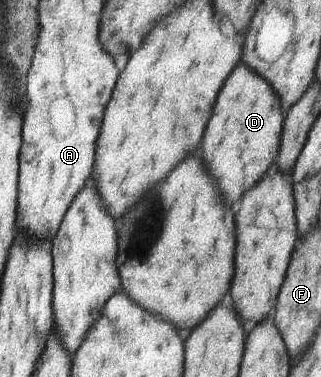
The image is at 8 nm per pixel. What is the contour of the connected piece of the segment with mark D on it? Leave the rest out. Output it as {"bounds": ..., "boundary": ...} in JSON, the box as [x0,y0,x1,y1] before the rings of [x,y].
{"bounds":[200,65,283,203],"boundary":[[[238,65],[236,71],[228,75],[228,83],[224,83],[220,99],[216,99],[216,111],[212,111],[212,123],[208,123],[208,135],[204,135],[204,145],[200,147],[204,159],[208,159],[208,167],[212,167],[212,175],[216,175],[216,183],[220,183],[224,203],[236,203],[240,195],[256,185],[273,167],[283,117],[277,95],[255,71]]]}

